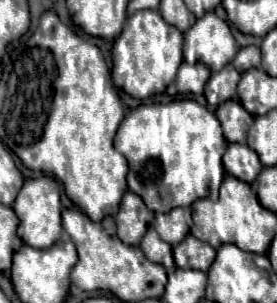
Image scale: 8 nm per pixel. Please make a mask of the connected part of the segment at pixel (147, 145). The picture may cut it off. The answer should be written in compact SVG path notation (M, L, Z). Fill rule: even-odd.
M195 100L133 108L117 130L115 148L129 160L129 190L137 192L151 212L189 208L199 198L215 202L219 196L219 186L225 178L221 156L225 154L227 140L217 116Z

